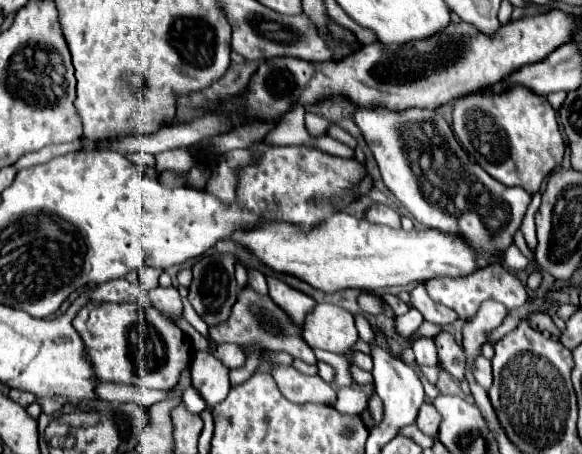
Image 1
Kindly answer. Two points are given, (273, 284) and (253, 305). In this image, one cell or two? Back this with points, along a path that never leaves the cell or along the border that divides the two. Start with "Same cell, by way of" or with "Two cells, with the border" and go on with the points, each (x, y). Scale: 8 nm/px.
Two cells, with the border (269, 295), (272, 299), (272, 302), (275, 302), (276, 306), (279, 306), (291, 318), (292, 324), (294, 324), (294, 326), (301, 327)

